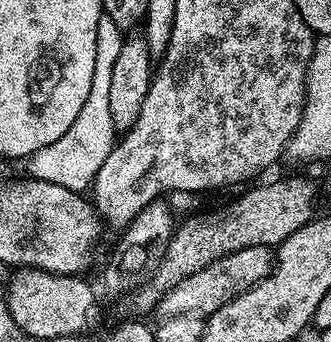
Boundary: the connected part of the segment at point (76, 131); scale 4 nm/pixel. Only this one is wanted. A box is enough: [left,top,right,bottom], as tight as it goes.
[29,16,124,193]

